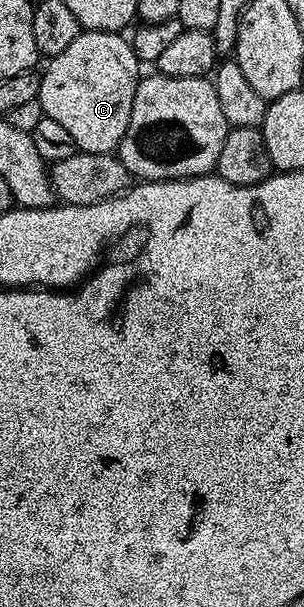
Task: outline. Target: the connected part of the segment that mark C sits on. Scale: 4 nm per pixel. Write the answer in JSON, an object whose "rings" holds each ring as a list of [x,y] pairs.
{"rings":[[[95,29],[79,32],[78,37],[72,39],[72,44],[60,51],[60,55],[49,58],[45,62],[46,70],[41,70],[38,102],[42,112],[48,119],[56,119],[56,123],[66,128],[79,153],[114,153],[120,139],[124,139],[124,131],[128,131],[132,99],[136,99],[136,87],[140,80],[140,62],[134,54],[133,44],[122,36],[121,32],[105,33]]]}

